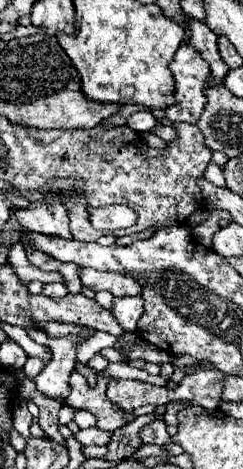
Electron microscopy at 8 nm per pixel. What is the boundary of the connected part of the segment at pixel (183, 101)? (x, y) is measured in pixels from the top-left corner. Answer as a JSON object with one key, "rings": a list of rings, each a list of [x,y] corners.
{"rings":[[[181,44],[169,62],[169,70],[175,78],[175,104],[165,112],[171,122],[195,124],[205,106],[205,80],[209,76],[209,64],[191,44]]]}

